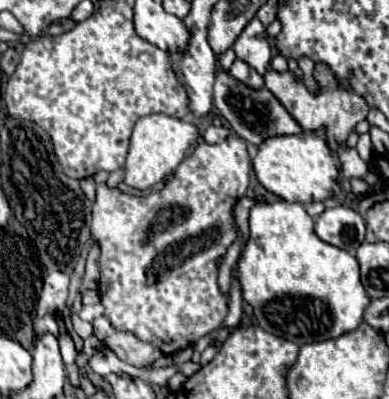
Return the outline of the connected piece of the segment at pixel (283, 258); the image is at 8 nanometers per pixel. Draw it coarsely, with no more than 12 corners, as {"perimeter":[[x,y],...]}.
{"perimeter":[[264,197],[232,267],[254,323],[296,345],[362,323],[356,257]]}

